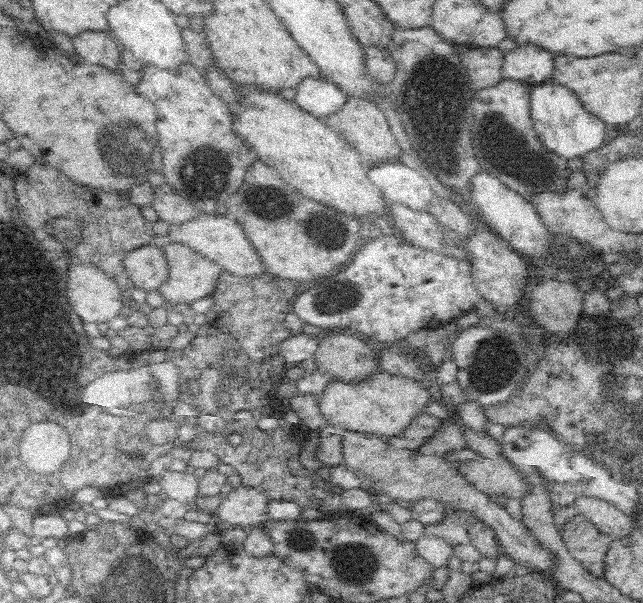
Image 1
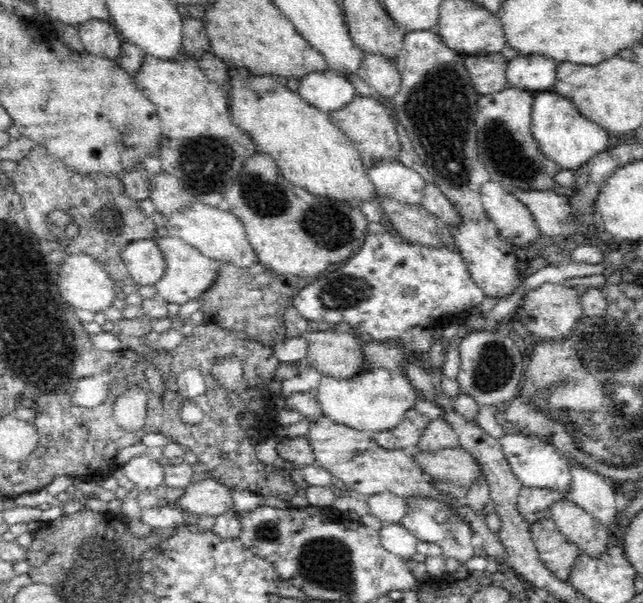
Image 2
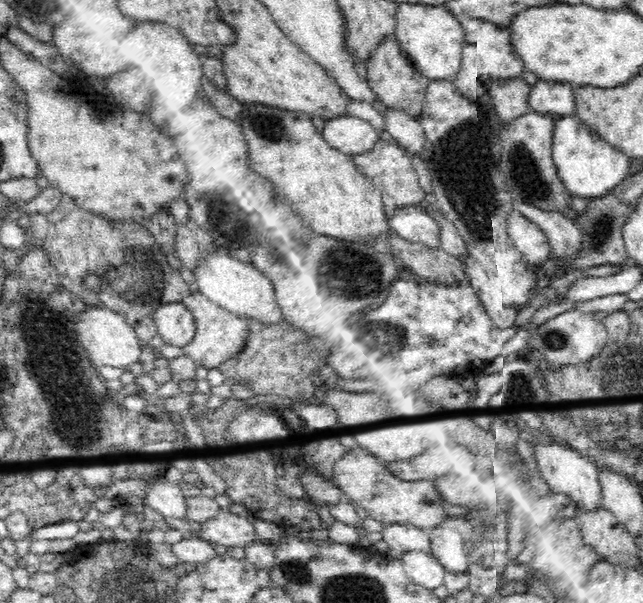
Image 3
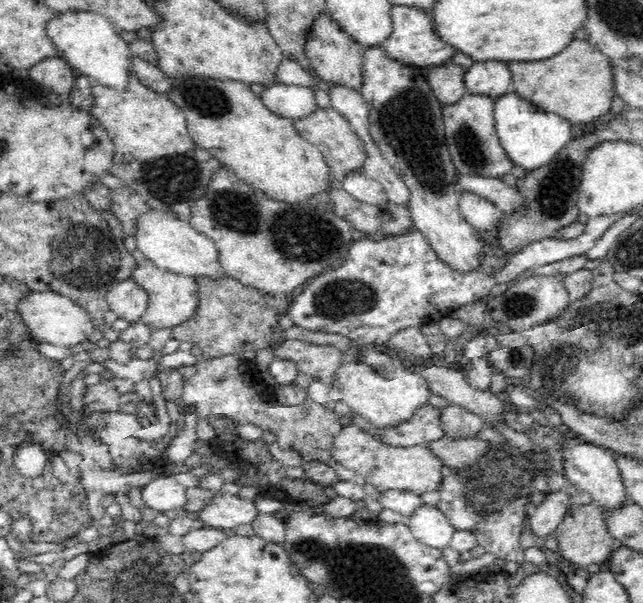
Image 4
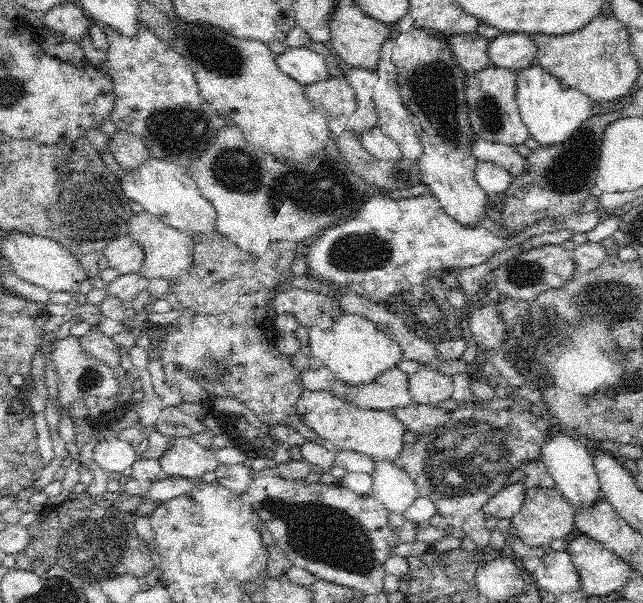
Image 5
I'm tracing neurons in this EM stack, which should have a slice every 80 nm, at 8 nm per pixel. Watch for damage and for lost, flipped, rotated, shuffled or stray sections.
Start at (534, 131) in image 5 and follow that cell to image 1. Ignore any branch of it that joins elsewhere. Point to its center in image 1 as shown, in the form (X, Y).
(564, 127)

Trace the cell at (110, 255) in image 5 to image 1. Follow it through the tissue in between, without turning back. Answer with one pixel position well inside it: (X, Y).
(147, 265)

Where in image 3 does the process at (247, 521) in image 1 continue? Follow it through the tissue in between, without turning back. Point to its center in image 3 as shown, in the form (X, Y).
(228, 530)

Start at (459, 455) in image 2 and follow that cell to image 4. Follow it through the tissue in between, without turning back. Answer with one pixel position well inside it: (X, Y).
(460, 454)

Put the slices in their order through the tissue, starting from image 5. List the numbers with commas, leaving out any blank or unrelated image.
5, 4, 3, 2, 1

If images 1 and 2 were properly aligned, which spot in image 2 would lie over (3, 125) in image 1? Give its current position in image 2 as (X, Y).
(8, 114)

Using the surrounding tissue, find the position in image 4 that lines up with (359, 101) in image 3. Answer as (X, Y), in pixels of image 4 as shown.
(297, 69)

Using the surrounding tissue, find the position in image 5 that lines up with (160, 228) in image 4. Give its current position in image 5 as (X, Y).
(164, 183)

